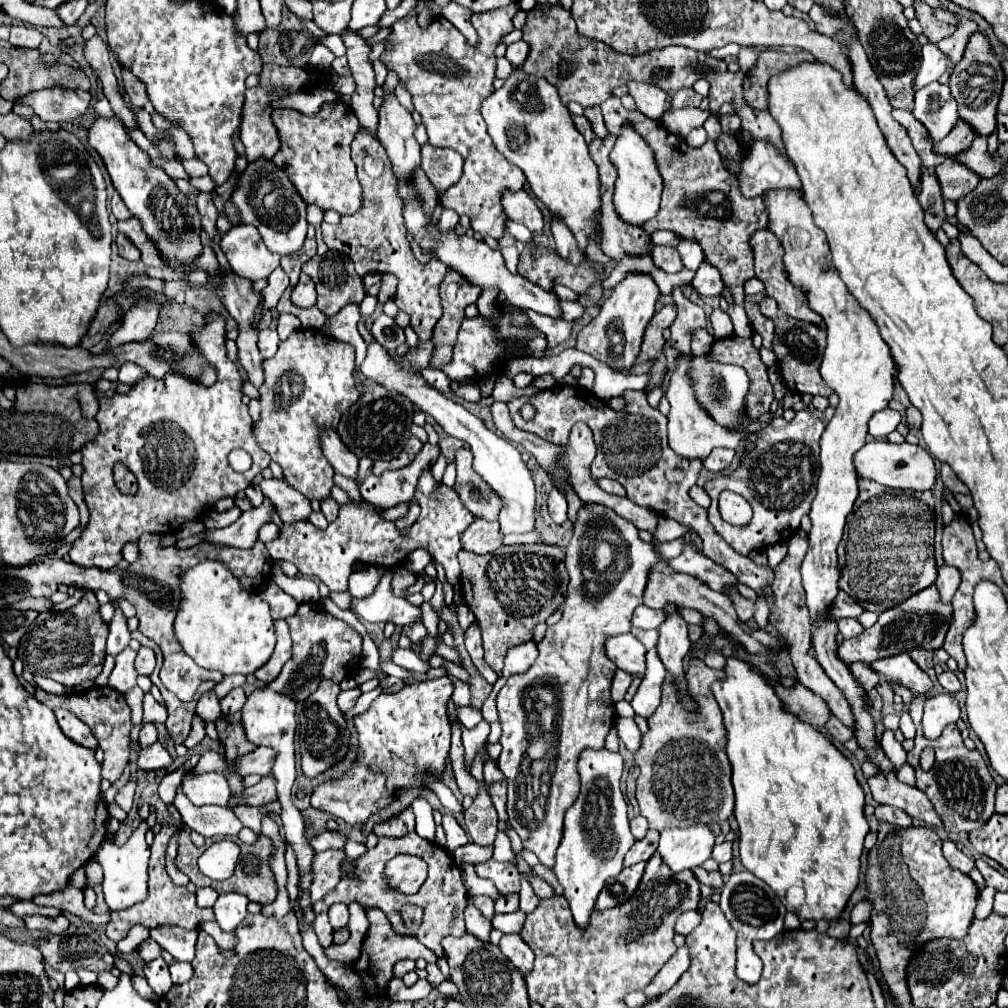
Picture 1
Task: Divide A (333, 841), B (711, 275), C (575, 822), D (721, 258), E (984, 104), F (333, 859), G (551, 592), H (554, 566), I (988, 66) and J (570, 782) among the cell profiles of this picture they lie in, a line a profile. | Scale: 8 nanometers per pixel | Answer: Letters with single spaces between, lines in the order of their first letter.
A
B
C
D
E I
F
G H
J

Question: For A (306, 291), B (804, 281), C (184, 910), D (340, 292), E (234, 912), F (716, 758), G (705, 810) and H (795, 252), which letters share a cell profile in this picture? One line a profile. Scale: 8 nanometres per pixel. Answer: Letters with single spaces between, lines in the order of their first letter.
A
B H
C
D
E
F G

